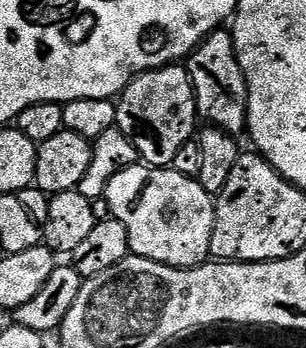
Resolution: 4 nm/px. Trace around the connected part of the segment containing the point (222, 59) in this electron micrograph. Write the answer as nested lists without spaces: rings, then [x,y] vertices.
[[[217,31],[196,49],[186,65],[196,91],[196,107],[201,118],[226,133],[240,135],[248,128],[248,88],[238,67],[231,32]]]

